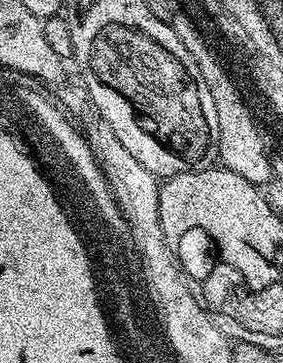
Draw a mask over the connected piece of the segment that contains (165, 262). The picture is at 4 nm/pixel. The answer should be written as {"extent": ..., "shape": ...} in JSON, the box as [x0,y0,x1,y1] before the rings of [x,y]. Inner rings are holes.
{"extent":[92,127,222,347],"shape":[[[105,127],[99,129],[94,139],[92,137],[94,159],[98,162],[101,180],[109,186],[110,193],[118,205],[119,213],[126,224],[126,232],[135,243],[137,258],[146,265],[147,295],[151,303],[156,305],[164,331],[168,331],[165,344],[176,347],[176,339],[184,339],[192,341],[192,345],[198,345],[200,329],[222,331],[222,326],[210,325],[210,321],[206,321],[205,312],[199,311],[198,305],[190,301],[190,293],[186,293],[186,285],[182,285],[178,269],[170,265],[170,257],[166,257],[166,249],[162,249],[162,240],[166,236],[159,221],[159,178],[155,177],[152,171],[148,171],[144,163],[136,163],[136,155],[131,155],[128,147],[124,147],[124,143],[120,143],[120,139],[116,139],[114,133]]]}

